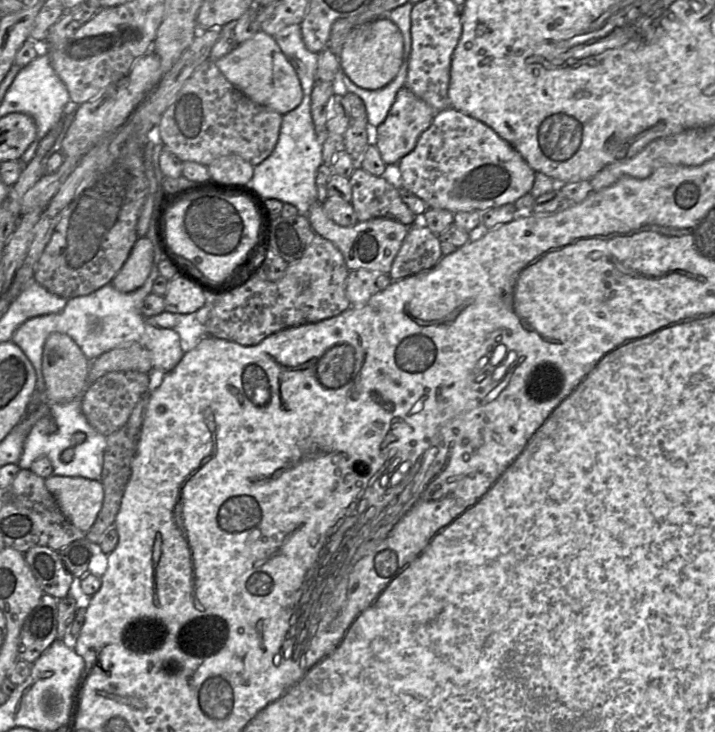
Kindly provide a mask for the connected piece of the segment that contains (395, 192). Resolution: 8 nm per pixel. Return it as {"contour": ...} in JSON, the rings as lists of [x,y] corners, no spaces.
{"contour":[[[357,167],[349,178],[352,188],[351,204],[358,221],[390,218],[406,226],[421,220],[403,202],[399,190],[383,176],[375,176]]]}

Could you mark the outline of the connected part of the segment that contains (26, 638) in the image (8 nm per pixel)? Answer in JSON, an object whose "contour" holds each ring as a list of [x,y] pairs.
{"contour":[[[46,593],[22,627],[18,660],[33,664],[57,640],[58,599]]]}

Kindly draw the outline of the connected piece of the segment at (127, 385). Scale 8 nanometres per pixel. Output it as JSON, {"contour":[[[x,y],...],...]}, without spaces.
{"contour":[[[137,371],[108,372],[89,383],[81,395],[81,409],[89,424],[99,433],[108,436],[126,425],[130,414],[147,391],[151,390],[151,373]]]}

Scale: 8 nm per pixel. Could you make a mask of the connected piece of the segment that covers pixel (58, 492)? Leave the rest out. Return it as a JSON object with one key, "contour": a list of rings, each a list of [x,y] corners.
{"contour":[[[52,474],[45,479],[45,486],[54,496],[64,516],[75,527],[87,533],[103,504],[102,482],[84,477]]]}

